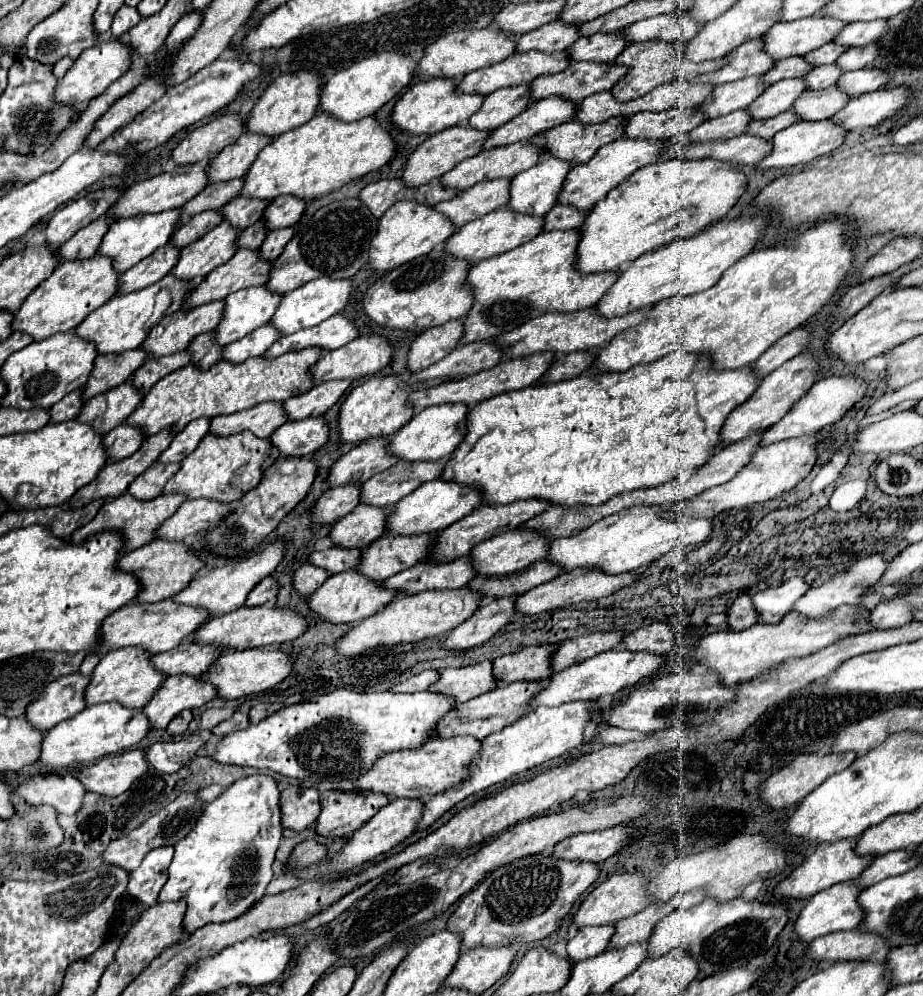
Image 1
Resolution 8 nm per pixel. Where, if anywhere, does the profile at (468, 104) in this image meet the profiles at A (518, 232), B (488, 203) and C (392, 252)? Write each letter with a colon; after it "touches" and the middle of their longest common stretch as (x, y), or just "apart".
A: apart
B: apart
C: apart

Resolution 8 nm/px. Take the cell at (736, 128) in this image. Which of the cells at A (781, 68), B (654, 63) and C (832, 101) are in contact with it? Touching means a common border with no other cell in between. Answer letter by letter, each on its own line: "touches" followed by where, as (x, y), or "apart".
A: apart
B: apart
C: apart

